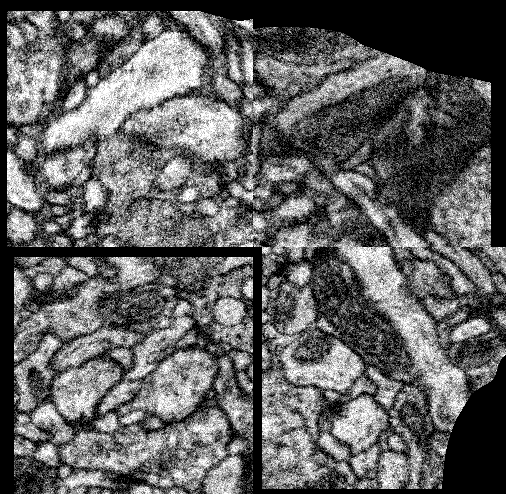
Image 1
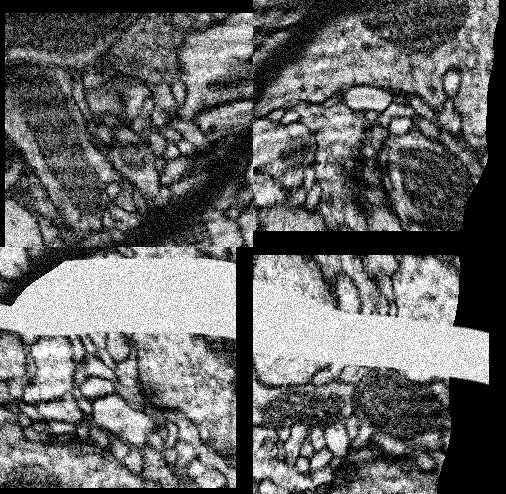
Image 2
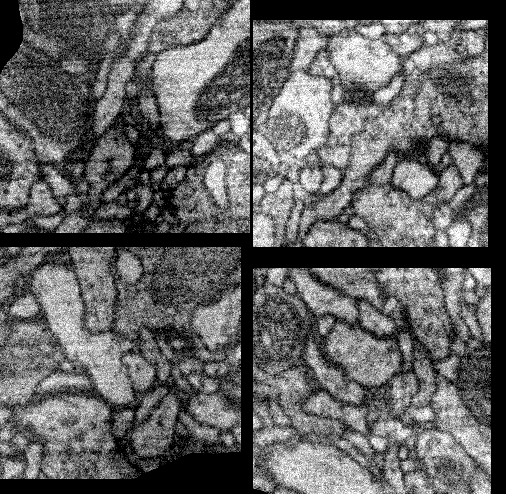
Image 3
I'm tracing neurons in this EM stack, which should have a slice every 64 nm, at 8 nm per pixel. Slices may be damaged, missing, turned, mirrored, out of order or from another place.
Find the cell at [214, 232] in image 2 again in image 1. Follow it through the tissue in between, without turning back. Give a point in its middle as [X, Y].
[104, 340]

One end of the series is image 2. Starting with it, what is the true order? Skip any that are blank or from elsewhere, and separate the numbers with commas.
2, 1, 3

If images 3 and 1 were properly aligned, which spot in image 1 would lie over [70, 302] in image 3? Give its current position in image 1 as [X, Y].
[151, 80]

